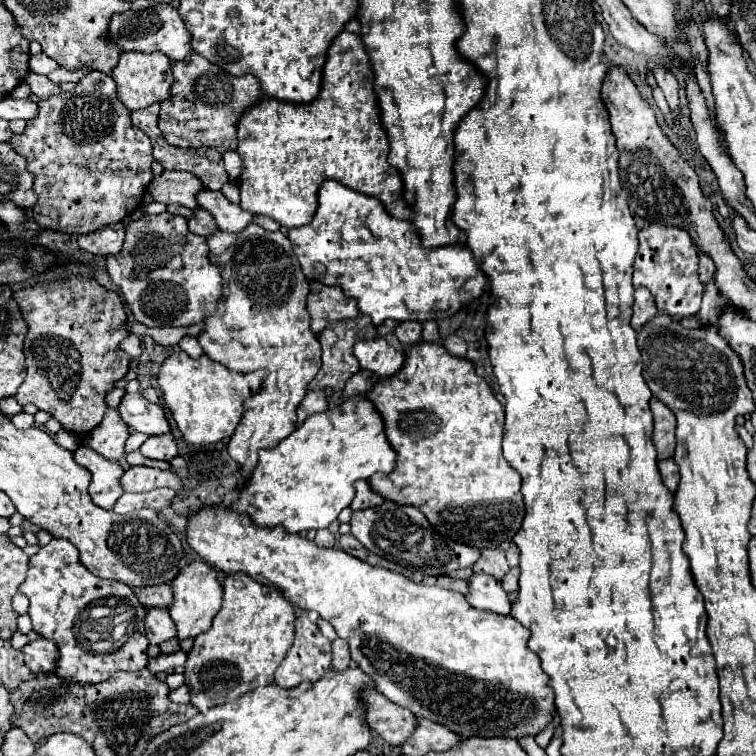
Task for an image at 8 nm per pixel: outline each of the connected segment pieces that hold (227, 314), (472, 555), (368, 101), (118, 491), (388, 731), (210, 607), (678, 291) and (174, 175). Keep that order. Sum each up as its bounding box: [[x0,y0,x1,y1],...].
[[198,224,320,478],[350,502,480,576],[236,32,412,228],[73,446,124,510],[362,688,416,744],[170,560,222,642],[634,224,704,318],[148,170,202,208]]

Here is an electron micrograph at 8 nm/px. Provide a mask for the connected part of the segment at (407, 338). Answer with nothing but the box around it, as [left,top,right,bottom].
[394,322,422,348]

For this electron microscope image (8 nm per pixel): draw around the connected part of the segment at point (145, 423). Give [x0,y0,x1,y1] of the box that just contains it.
[118,392,170,434]

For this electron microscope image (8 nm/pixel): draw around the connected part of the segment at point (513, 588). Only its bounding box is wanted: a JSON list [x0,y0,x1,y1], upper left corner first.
[502,566,520,592]

